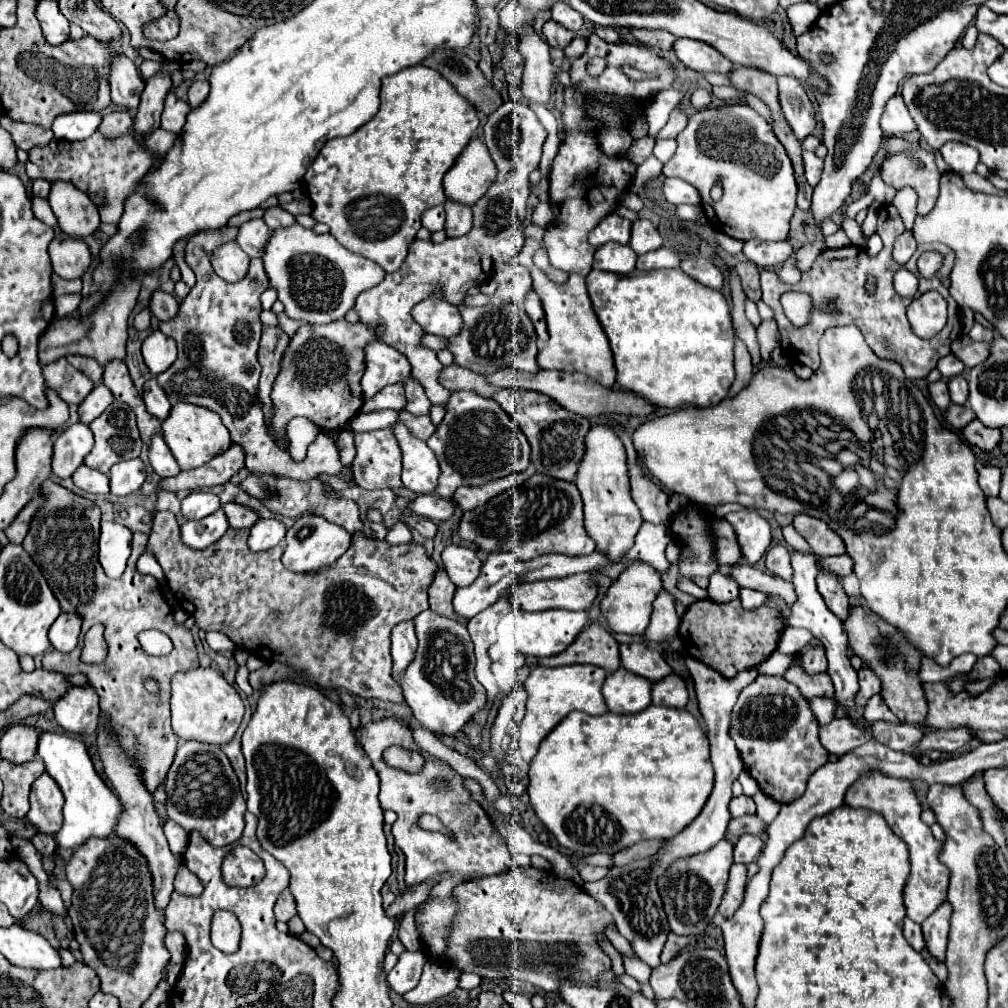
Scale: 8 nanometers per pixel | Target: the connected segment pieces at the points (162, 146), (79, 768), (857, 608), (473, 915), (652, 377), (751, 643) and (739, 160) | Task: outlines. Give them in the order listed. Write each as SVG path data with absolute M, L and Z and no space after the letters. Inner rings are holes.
M165 129L153 131L151 137L145 141L145 145L137 145L137 141L133 141L133 131L117 139L105 139L101 133L93 133L89 139L77 143L53 139L45 147L31 149L25 167L31 179L39 179L39 177L47 181L63 179L83 189L87 195L97 193L97 189L105 189L105 193L109 193L109 205L105 205L105 209L99 209L101 221L119 223L127 197L137 189L141 177L153 167L153 153L165 155L173 147L175 139L177 133L169 133Z
M41 731L37 755L43 759L45 771L55 779L65 797L65 823L61 831L55 835L57 847L77 847L85 843L89 837L107 837L115 829L117 817L121 815L121 801L97 775L83 741L51 731Z
M853 605L847 619L843 621L843 631L847 633L849 649L857 655L865 667L869 667L883 683L881 697L885 705L903 721L903 723L923 723L927 717L927 699L923 691L923 681L919 679L919 667L923 653L915 649L905 633L895 625L889 625L877 613L865 609L863 605Z
M513 867L501 875L461 883L451 895L457 903L457 913L451 923L445 953L461 971L477 973L483 979L515 977L531 983L533 987L557 991L557 981L563 981L565 977L569 977L569 981L593 981L601 969L611 967L611 959L599 949L595 935L603 933L605 927L613 923L613 917L573 881L535 867Z
M681 269L636 270L636 273L628 276L591 271L587 275L587 291L593 311L609 339L617 369L617 383L621 387L649 397L649 401L661 409L677 409L685 403L693 403L695 407L711 407L727 397L727 391L735 379L735 333L731 307L721 291L701 285Z
M711 599L695 601L687 607L679 625L679 639L687 655L703 661L717 673L727 679L733 679L737 673L757 667L765 657L769 657L779 643L779 637L785 629L785 617L779 609L761 605L753 611L745 611L741 601L715 603Z
M723 105L717 109L703 109L689 115L687 127L677 135L677 153L669 163L665 163L663 175L685 179L687 183L699 189L701 207L715 231L721 231L739 241L787 239L789 221L795 211L795 195L797 195L793 165L791 159L787 157L785 147L775 137L773 127L763 117L759 117L757 111L751 111L749 107L741 107L741 105ZM717 177L721 177L723 183L723 197L719 199L719 203L715 203L709 197L709 189L713 187Z

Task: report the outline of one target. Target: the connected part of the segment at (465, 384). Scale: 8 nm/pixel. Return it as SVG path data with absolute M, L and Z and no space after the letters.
M455 363L445 365L439 373L439 381L441 385L445 385L449 391L453 389L473 389L477 393L481 393L483 397L491 397L495 393L495 389L489 389L489 385L485 385L485 381L481 381L481 375L473 373L471 369L459 367Z

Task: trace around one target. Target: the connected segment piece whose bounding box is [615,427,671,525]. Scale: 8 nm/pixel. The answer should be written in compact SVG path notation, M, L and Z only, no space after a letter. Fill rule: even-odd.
M615 429L617 435L623 439L625 449L627 449L627 459L629 459L629 475L631 475L631 495L641 509L641 515L649 523L663 523L667 525L671 517L671 509L667 507L667 493L663 493L651 479L643 477L641 467L637 465L637 453L633 449L633 443L629 435L623 429Z

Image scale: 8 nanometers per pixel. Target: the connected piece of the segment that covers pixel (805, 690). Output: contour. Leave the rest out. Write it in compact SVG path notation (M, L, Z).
M795 665L793 669L789 669L789 673L785 673L785 679L791 681L793 685L797 685L807 699L813 699L813 697L833 699L833 681L827 673L807 675L807 673L803 673L801 665Z

